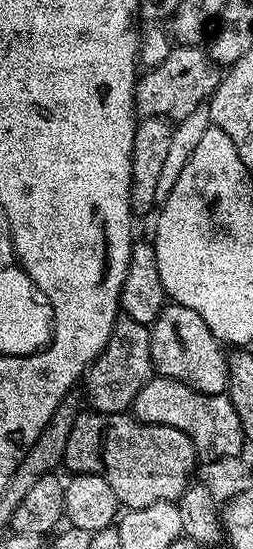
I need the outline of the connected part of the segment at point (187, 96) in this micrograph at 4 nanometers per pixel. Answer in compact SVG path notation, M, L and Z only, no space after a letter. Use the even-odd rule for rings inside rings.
M178 45L168 53L164 65L149 68L134 86L134 105L139 116L161 115L171 121L188 117L203 106L218 88L219 64L198 45Z

